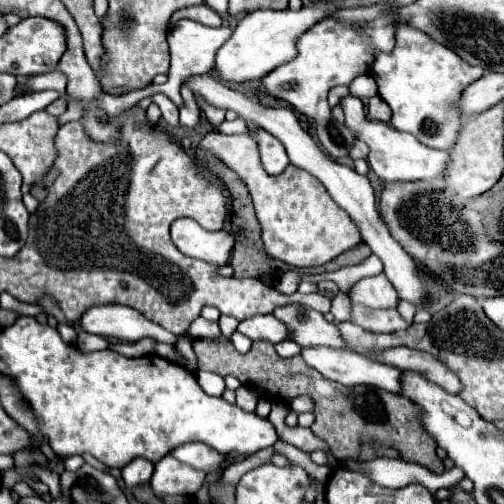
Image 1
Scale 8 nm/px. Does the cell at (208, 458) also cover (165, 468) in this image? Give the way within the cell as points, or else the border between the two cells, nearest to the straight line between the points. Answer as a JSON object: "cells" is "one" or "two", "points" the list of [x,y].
{"cells":"two","points":[[171,454],[176,459],[179,459],[183,464],[191,465],[192,467],[194,467],[194,469],[205,471],[206,474]]}

